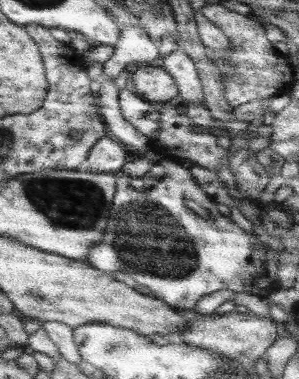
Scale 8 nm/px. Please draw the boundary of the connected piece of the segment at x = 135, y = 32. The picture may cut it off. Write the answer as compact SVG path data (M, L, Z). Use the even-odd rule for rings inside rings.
M138 24L120 29L113 52L101 68L101 76L114 79L124 68L136 69L148 65L159 55L157 46Z

